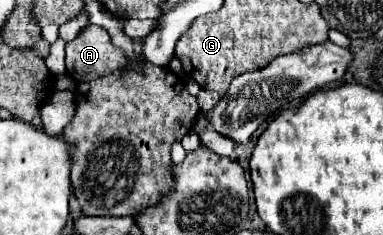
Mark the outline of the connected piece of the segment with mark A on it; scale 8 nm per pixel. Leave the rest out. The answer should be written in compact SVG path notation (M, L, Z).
M98 25L84 27L74 41L66 43L68 75L76 81L92 81L128 63L130 59L112 43L110 33Z

